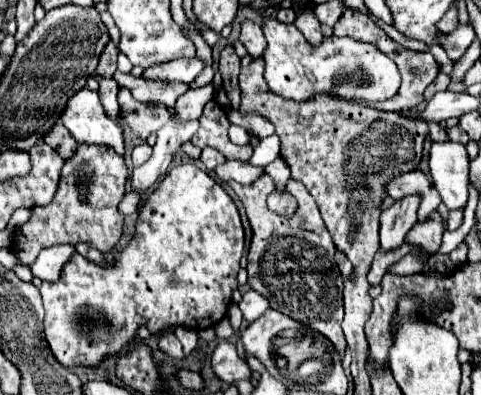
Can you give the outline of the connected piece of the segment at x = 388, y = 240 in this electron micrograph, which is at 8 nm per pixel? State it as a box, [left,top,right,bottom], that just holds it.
[380,195,420,251]

